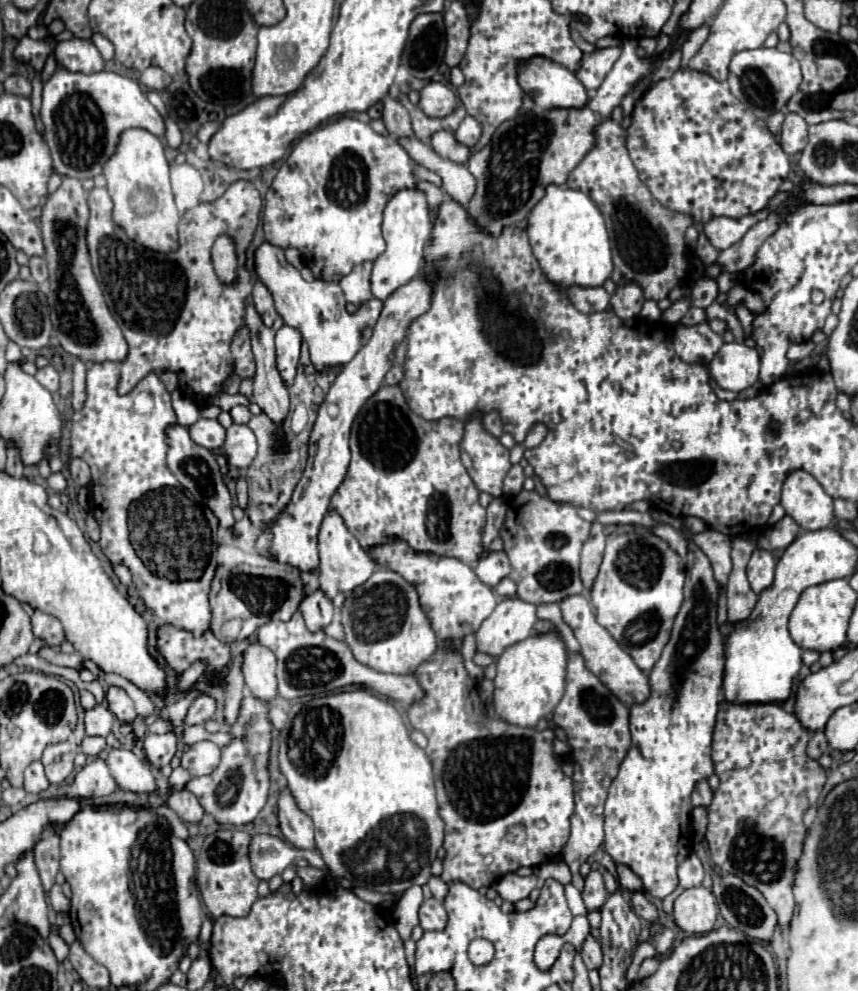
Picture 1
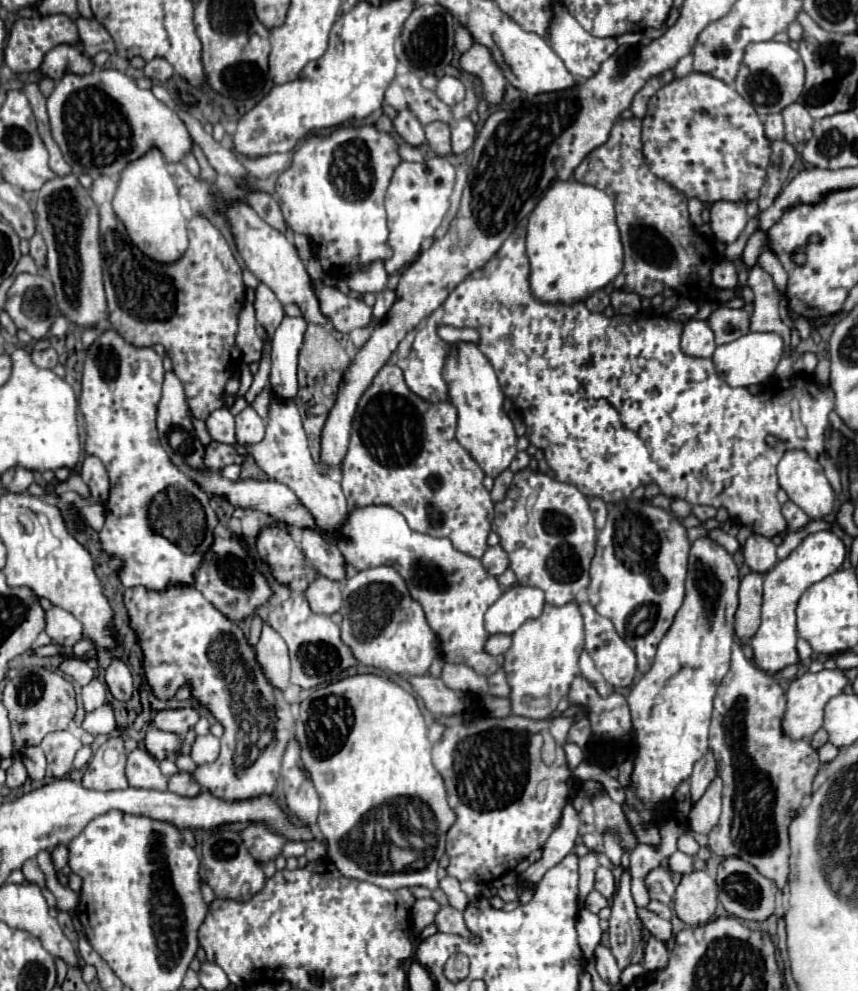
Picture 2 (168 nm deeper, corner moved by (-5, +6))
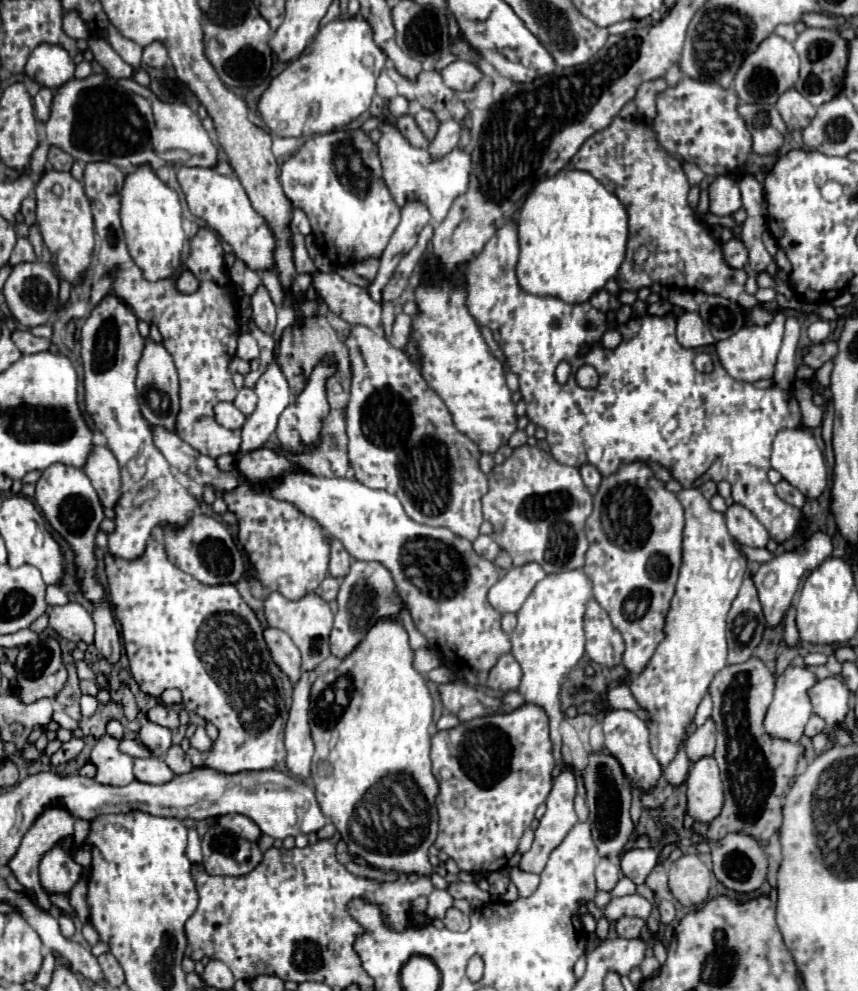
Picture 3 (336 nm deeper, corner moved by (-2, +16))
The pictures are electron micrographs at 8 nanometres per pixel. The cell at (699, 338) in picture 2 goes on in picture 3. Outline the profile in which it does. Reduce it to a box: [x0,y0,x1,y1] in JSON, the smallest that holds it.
[676,312,716,348]

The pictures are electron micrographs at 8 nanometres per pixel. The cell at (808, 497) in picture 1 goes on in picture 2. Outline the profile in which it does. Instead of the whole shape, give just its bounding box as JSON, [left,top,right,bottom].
[777,450,835,518]

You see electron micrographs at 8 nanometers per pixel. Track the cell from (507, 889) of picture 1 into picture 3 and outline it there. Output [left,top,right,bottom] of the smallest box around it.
[518,768,578,874]

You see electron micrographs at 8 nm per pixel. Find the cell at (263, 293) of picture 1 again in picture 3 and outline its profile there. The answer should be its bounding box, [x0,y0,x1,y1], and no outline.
[252,286,276,334]

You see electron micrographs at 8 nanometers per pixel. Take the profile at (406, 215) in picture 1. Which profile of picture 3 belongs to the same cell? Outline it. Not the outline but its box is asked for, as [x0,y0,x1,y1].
[378,120,472,220]

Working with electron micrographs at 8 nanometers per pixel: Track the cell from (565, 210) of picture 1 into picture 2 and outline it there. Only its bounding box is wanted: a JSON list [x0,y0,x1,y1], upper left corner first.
[527,180,623,304]

